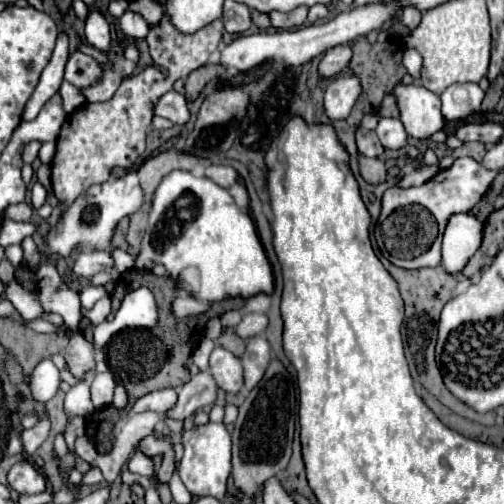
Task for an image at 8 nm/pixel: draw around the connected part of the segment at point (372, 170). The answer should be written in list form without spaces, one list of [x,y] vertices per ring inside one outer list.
[[[359,157],[359,171],[361,171],[361,177],[371,183],[371,185],[379,185],[379,183],[385,183],[385,177],[387,177],[387,169],[385,169],[385,163],[379,161],[379,159],[369,159],[369,157]]]

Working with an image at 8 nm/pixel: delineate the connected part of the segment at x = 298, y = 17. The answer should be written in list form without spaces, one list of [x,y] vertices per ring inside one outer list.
[[[297,7],[289,13],[281,13],[281,11],[271,11],[269,13],[271,17],[271,25],[275,29],[295,29],[295,27],[301,27],[307,19],[307,7]]]

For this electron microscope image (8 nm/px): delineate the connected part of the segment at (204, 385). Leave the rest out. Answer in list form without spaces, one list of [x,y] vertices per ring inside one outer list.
[[[203,371],[203,373],[193,375],[189,379],[189,383],[185,383],[179,389],[179,401],[177,401],[175,409],[171,409],[171,413],[167,413],[167,415],[181,421],[181,419],[193,415],[197,409],[213,405],[215,399],[217,399],[217,383],[209,371]]]

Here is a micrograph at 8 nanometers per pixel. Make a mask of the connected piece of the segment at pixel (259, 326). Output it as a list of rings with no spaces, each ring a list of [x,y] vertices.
[[[247,313],[241,323],[237,325],[237,335],[241,339],[249,339],[249,337],[255,337],[259,333],[263,333],[267,327],[267,315],[263,313]]]

